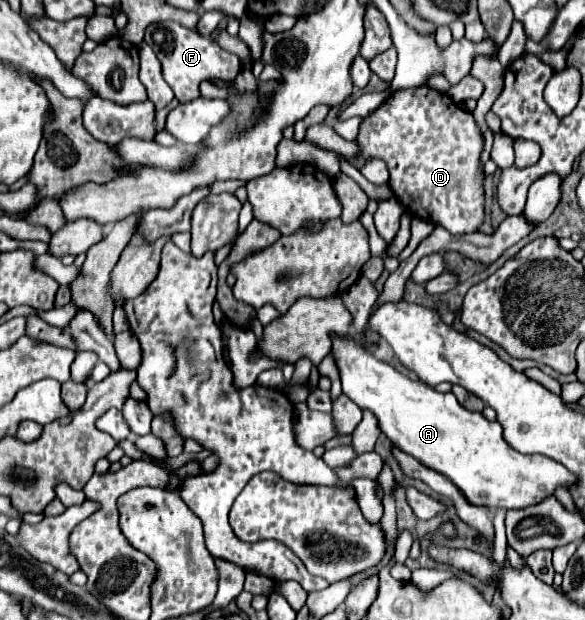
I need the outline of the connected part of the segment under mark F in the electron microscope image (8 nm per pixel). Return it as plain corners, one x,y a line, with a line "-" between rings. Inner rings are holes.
163,21
153,23
145,29
145,43
155,51
157,59
163,65
163,79
169,83
169,87
175,91
175,97
185,103
199,97
199,83
205,79
235,79
241,71
241,59
225,49
221,49
215,41
207,37
199,37
195,31
175,23
175,21
-
155,35
161,35
163,41
155,41

